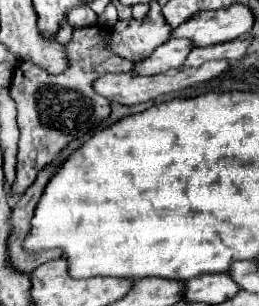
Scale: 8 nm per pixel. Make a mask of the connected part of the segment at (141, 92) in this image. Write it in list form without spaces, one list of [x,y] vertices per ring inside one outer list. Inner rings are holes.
[[[218,60],[218,62],[206,62],[198,68],[186,68],[186,70],[178,70],[178,68],[172,68],[164,74],[156,74],[156,76],[132,76],[132,74],[104,74],[100,78],[94,80],[92,88],[104,96],[106,100],[110,102],[118,102],[118,104],[140,104],[140,102],[148,102],[148,100],[154,100],[156,96],[162,96],[162,94],[168,94],[168,92],[178,92],[178,90],[184,90],[188,86],[194,86],[194,84],[200,84],[200,82],[206,82],[206,80],[212,80],[216,76],[220,76],[220,72],[224,72],[228,68],[228,62],[226,60]]]

